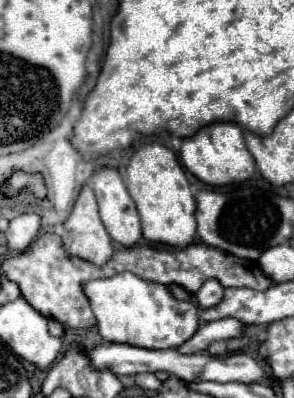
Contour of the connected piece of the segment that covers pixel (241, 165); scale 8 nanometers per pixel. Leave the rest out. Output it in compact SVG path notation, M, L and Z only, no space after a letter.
M214 123L202 127L194 137L182 139L179 153L184 167L192 175L196 175L202 183L212 187L224 187L224 185L248 181L256 171L254 159L244 143L244 133L236 123Z

